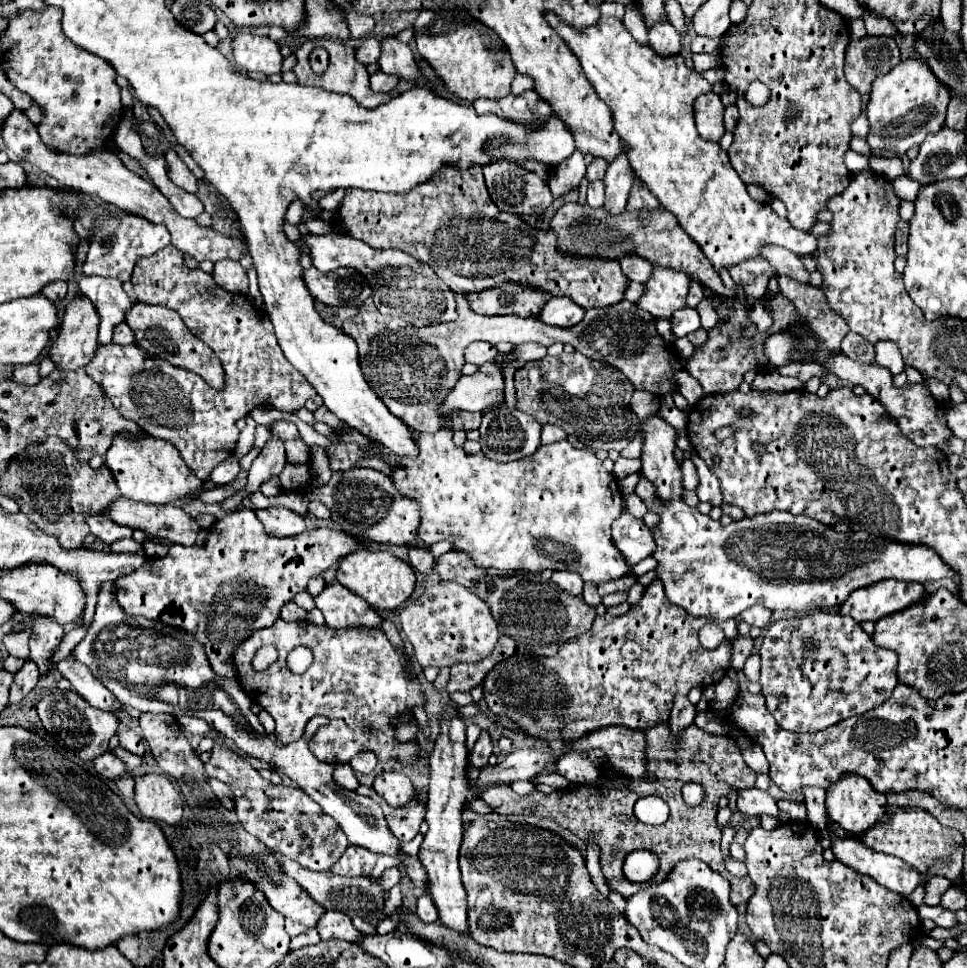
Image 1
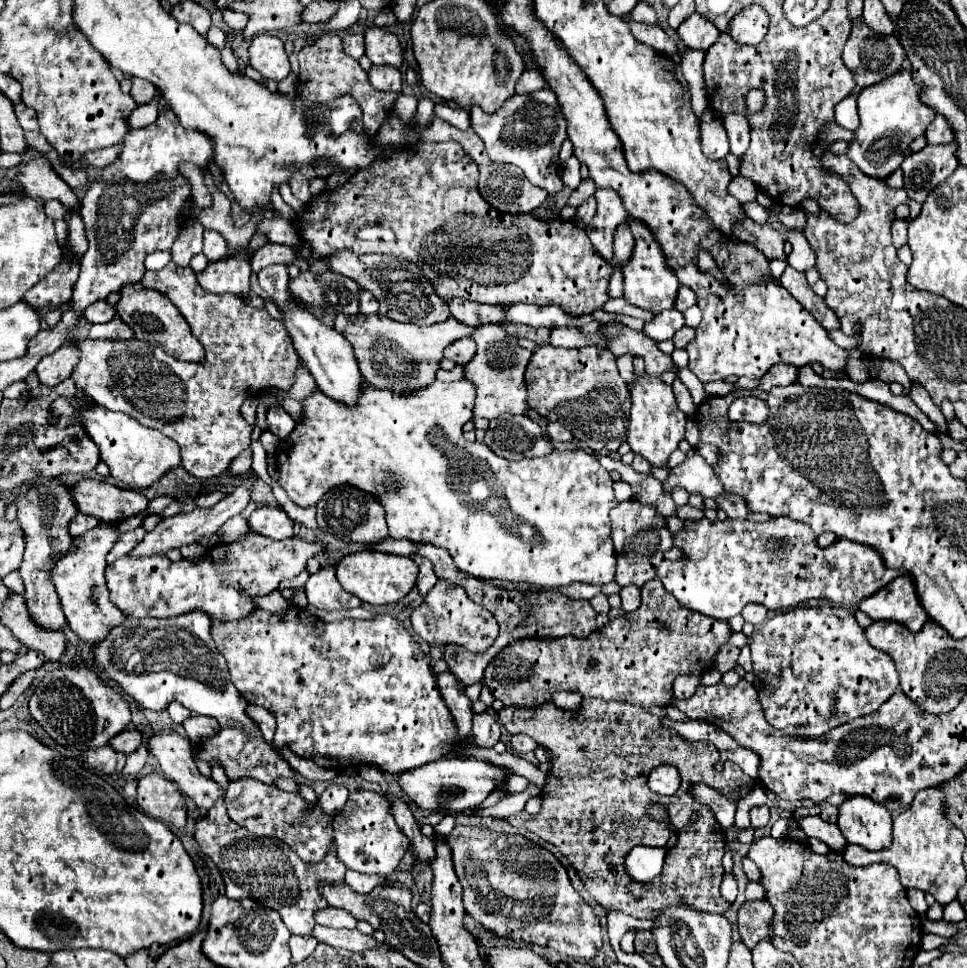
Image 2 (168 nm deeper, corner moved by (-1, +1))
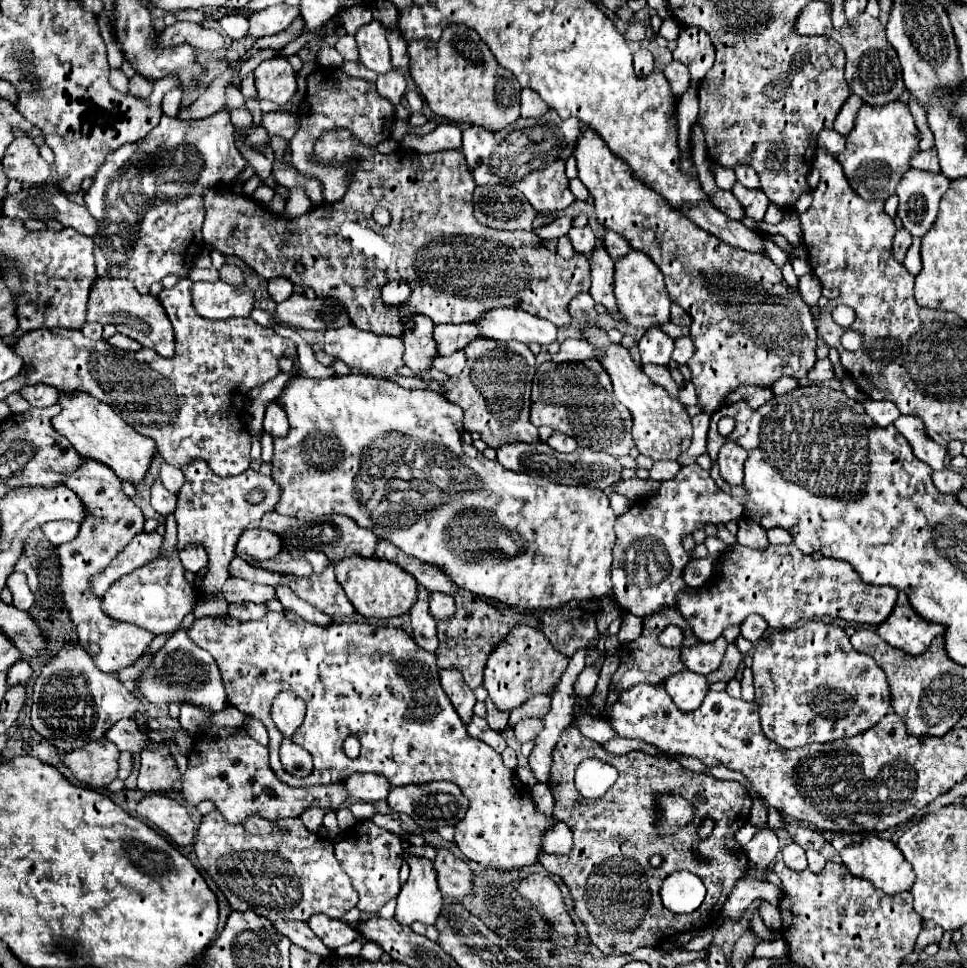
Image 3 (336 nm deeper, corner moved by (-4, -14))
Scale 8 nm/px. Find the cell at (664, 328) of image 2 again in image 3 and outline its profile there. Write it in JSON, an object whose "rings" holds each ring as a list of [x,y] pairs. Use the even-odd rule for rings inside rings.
{"rings":[[[653,327],[653,331],[645,331],[645,335],[639,341],[641,351],[641,365],[655,363],[655,365],[667,365],[673,353],[673,339],[665,335],[661,329]]]}

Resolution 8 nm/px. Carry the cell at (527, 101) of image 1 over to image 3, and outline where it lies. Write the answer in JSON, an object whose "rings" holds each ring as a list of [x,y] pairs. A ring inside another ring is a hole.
{"rings":[[[549,111],[541,119],[519,119],[497,133],[469,127],[463,131],[461,151],[477,185],[497,185],[507,181],[525,195],[535,211],[555,213],[575,203],[575,195],[569,191],[569,179],[565,177],[565,161],[573,155],[579,135],[581,127],[577,117],[565,121],[557,111]]]}

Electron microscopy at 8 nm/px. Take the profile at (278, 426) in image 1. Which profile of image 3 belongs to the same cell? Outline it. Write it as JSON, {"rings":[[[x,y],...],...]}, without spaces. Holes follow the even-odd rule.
{"rings":[[[277,403],[267,405],[265,417],[263,417],[263,429],[273,437],[285,437],[287,435],[289,423],[287,423],[287,415],[285,415],[281,405],[277,405]]]}

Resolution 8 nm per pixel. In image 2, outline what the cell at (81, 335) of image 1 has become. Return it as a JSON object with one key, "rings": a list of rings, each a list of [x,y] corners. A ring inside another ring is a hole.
{"rings":[[[68,338],[58,352],[52,352],[50,356],[44,356],[40,364],[36,366],[36,374],[42,384],[56,386],[58,382],[70,378],[70,372],[74,372],[74,364],[78,364],[78,338]]]}

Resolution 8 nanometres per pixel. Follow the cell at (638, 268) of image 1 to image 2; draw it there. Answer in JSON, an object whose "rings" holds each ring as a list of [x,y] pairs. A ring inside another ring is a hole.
{"rings":[[[620,224],[614,234],[614,258],[622,266],[622,264],[626,264],[626,260],[630,260],[632,252],[634,252],[634,236],[632,236],[628,224]]]}

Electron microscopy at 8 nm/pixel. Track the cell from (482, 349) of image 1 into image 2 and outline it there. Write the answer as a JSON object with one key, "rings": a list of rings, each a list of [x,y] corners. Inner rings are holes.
{"rings":[[[460,338],[444,350],[444,356],[448,360],[454,360],[456,364],[468,364],[474,358],[474,352],[476,352],[474,338]]]}

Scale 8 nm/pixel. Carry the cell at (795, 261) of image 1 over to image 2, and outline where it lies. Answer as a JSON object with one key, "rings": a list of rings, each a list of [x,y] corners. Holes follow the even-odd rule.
{"rings":[[[746,218],[738,224],[734,224],[734,238],[742,240],[746,244],[754,244],[768,260],[788,260],[784,254],[784,240],[782,236],[772,230],[770,226],[756,224],[754,220]]]}

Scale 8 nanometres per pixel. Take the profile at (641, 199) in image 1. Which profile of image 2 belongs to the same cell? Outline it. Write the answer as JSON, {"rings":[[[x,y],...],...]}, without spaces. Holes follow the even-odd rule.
{"rings":[[[628,220],[630,230],[636,238],[636,248],[634,248],[634,256],[632,260],[622,266],[624,272],[624,298],[644,310],[650,310],[654,314],[674,308],[676,296],[678,296],[678,278],[674,276],[674,270],[670,270],[670,266],[666,264],[666,256],[662,256],[662,246],[650,238],[650,228],[646,228],[646,224],[642,224],[640,220]]]}

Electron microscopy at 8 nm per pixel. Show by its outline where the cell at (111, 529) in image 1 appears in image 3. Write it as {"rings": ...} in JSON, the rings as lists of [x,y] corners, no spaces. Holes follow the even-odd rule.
{"rings":[[[53,521],[53,523],[45,523],[41,529],[53,545],[67,543],[79,535],[79,525],[73,521]]]}

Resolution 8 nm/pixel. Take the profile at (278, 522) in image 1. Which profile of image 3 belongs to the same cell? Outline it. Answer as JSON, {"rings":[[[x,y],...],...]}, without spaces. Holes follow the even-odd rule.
{"rings":[[[255,527],[255,529],[245,529],[241,539],[237,541],[237,555],[239,557],[247,557],[245,561],[267,561],[267,559],[273,559],[279,551],[281,551],[283,543],[279,539],[279,535],[267,531],[267,529],[261,529],[261,527]]]}

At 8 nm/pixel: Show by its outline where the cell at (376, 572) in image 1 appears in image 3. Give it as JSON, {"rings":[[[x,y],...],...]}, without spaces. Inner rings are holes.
{"rings":[[[353,555],[349,559],[343,559],[335,563],[335,577],[345,589],[345,595],[353,603],[355,611],[363,617],[381,619],[403,615],[413,607],[417,599],[417,581],[413,579],[413,575],[409,575],[407,571],[389,561],[381,561],[375,557]]]}

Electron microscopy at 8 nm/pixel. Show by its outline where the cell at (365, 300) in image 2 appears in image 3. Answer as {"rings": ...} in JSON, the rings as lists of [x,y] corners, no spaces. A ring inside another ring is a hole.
{"rings":[[[331,129],[315,143],[313,159],[329,167],[337,167],[337,161],[345,161],[351,169],[355,169],[351,183],[339,201],[333,205],[317,205],[313,211],[299,215],[297,219],[285,219],[283,215],[275,215],[267,207],[259,205],[255,199],[235,195],[231,191],[219,193],[215,189],[207,189],[207,215],[203,223],[205,245],[221,251],[223,255],[243,259],[265,279],[285,277],[299,287],[313,289],[317,297],[339,299],[357,329],[393,337],[403,335],[405,323],[413,315],[427,315],[435,325],[471,323],[495,307],[523,309],[555,323],[557,327],[569,325],[569,301],[577,293],[587,293],[591,287],[591,271],[585,255],[575,253],[571,259],[563,259],[559,253],[545,249],[533,231],[497,231],[477,223],[473,217],[475,181],[461,151],[423,155],[413,149],[399,147],[393,153],[383,155],[377,149],[363,147],[347,129]],[[375,205],[389,209],[391,223],[387,227],[373,221],[371,213]],[[295,263],[305,265],[301,275],[295,273]],[[395,279],[405,281],[411,287],[411,297],[399,305],[385,305],[381,303],[381,287]]]}

